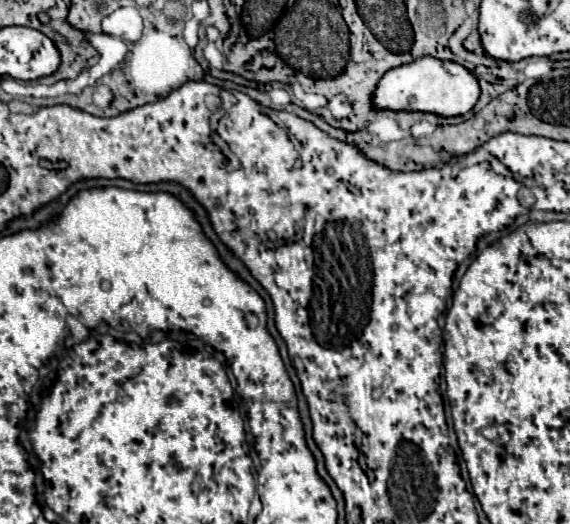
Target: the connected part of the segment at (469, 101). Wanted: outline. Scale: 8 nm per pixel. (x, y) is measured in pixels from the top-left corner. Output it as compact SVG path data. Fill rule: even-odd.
M424 56L414 64L404 64L386 72L372 94L372 108L392 112L430 112L450 118L470 112L478 102L478 96L478 82L470 76L470 72L466 72L466 68Z

